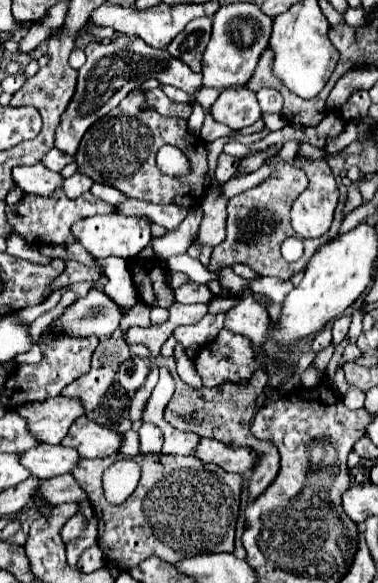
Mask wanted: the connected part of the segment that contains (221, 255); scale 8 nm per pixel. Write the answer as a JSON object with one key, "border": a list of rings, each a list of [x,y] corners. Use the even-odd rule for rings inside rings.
{"border":[[[272,161],[270,163],[276,171],[272,177],[268,177],[264,183],[260,183],[258,187],[244,191],[236,197],[232,197],[228,201],[228,227],[226,227],[226,239],[214,247],[212,251],[212,259],[207,267],[208,270],[215,271],[218,267],[230,267],[232,263],[244,263],[248,265],[252,271],[256,271],[260,277],[262,275],[272,275],[272,277],[280,277],[280,279],[292,279],[296,273],[300,273],[308,259],[312,257],[312,253],[326,241],[330,241],[342,221],[344,221],[344,205],[346,205],[346,197],[348,195],[340,195],[338,201],[338,209],[334,213],[334,223],[330,227],[328,233],[324,233],[318,239],[302,239],[304,241],[304,255],[298,259],[298,263],[286,263],[280,257],[280,245],[286,237],[294,237],[296,235],[291,225],[290,210],[292,201],[308,187],[308,177],[302,169],[292,167],[290,163],[284,161]]]}

